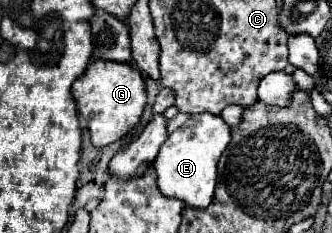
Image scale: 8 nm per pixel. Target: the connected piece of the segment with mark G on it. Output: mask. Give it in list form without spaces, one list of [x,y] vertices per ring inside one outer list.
[[[95,59],[73,83],[73,97],[77,101],[79,113],[89,123],[93,145],[105,147],[125,137],[139,123],[147,105],[147,87],[141,71],[131,63]]]

